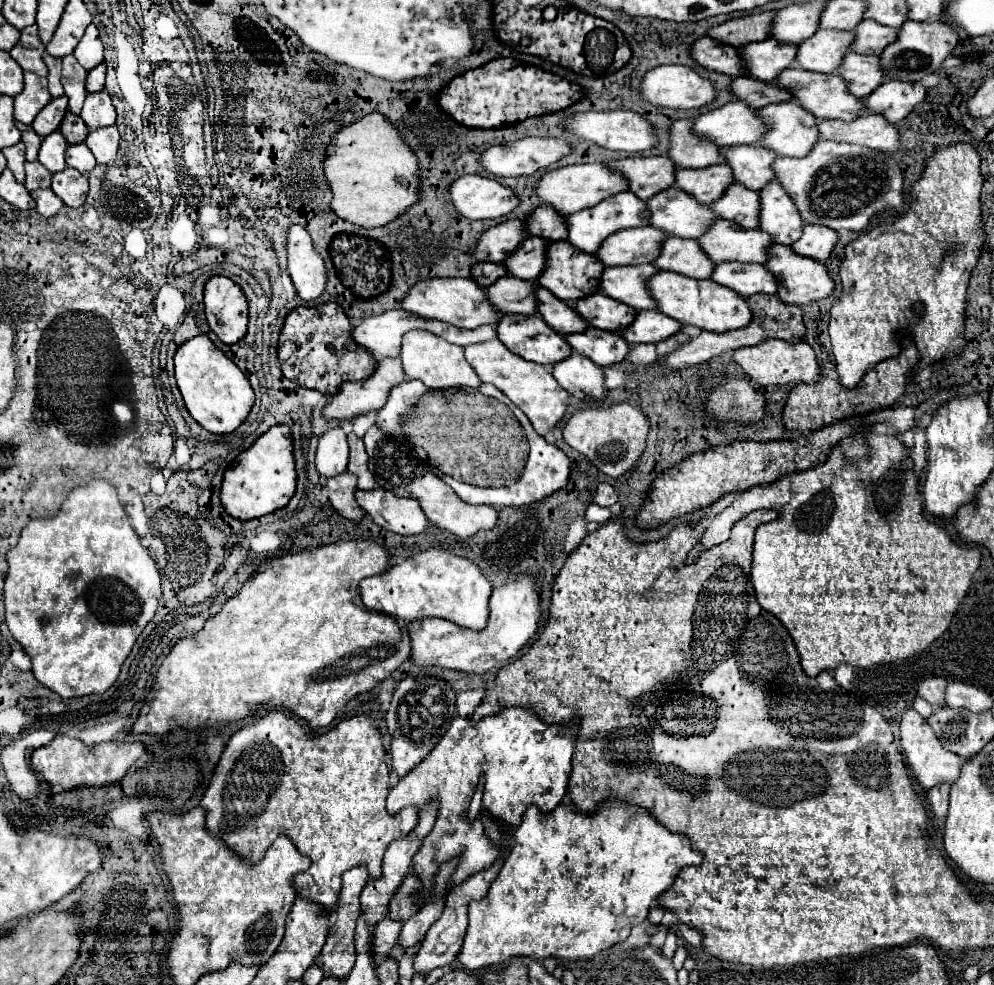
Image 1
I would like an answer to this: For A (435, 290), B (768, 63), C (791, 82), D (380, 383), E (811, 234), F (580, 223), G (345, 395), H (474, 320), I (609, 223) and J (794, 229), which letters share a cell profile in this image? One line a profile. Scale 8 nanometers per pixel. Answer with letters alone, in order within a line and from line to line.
A H
B
C
D G
E
F I
J

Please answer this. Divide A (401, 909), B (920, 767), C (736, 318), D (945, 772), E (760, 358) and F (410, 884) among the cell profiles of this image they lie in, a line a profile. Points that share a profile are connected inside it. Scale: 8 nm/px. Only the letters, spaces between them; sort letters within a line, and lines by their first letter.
A F
B D
C
E

